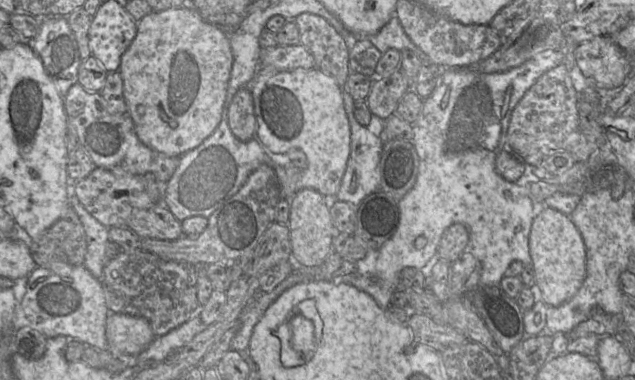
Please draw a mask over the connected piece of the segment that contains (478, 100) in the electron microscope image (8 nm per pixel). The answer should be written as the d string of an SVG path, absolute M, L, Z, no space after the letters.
M545 50L538 53L522 65L505 72L481 73L474 68L444 68L442 75L440 75L440 80L438 80L436 88L429 97L424 99L422 112L419 115L417 121L414 124L411 124L413 128L412 144L414 145L419 157L419 171L414 186L405 196L399 200L400 221L397 231L391 239L382 245L380 249L368 251L363 259L355 262L357 269L356 273L323 281L344 282L353 285L359 290L364 291L372 296L380 308L386 310L390 305L391 295L393 292L398 290L401 270L405 267L413 267L418 270L424 268L429 260L436 256L438 244L443 232L454 224L462 224L466 226L469 231L469 244L467 251L473 254L482 265L480 286L500 285L501 279L505 276L507 268L513 261L520 261L527 269L533 269L533 262L529 251L529 235L534 217L536 215L537 204L534 203L528 190L525 187L516 184L515 182L509 182L505 180L497 172L495 160L499 151L506 148L507 130L509 127L511 114L515 106L519 103L524 94L544 73L562 63L565 63L565 55L561 51Z

